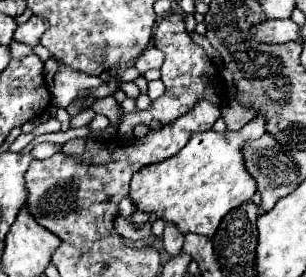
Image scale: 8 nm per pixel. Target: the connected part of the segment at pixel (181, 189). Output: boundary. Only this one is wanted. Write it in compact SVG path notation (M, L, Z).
M265 118L251 120L239 132L231 132L231 130L225 130L225 132L213 132L213 130L199 132L197 136L193 136L193 140L189 140L189 144L181 152L177 152L177 156L173 156L169 160L163 160L161 164L151 164L149 168L141 168L141 172L137 172L133 176L129 198L135 204L135 210L155 214L163 222L177 224L181 234L195 232L195 234L213 238L219 224L221 224L221 218L229 210L233 210L235 206L243 204L245 200L251 200L253 194L257 192L255 190L257 188L255 180L249 176L249 172L245 172L241 148L247 140L255 140L263 134L265 134Z

